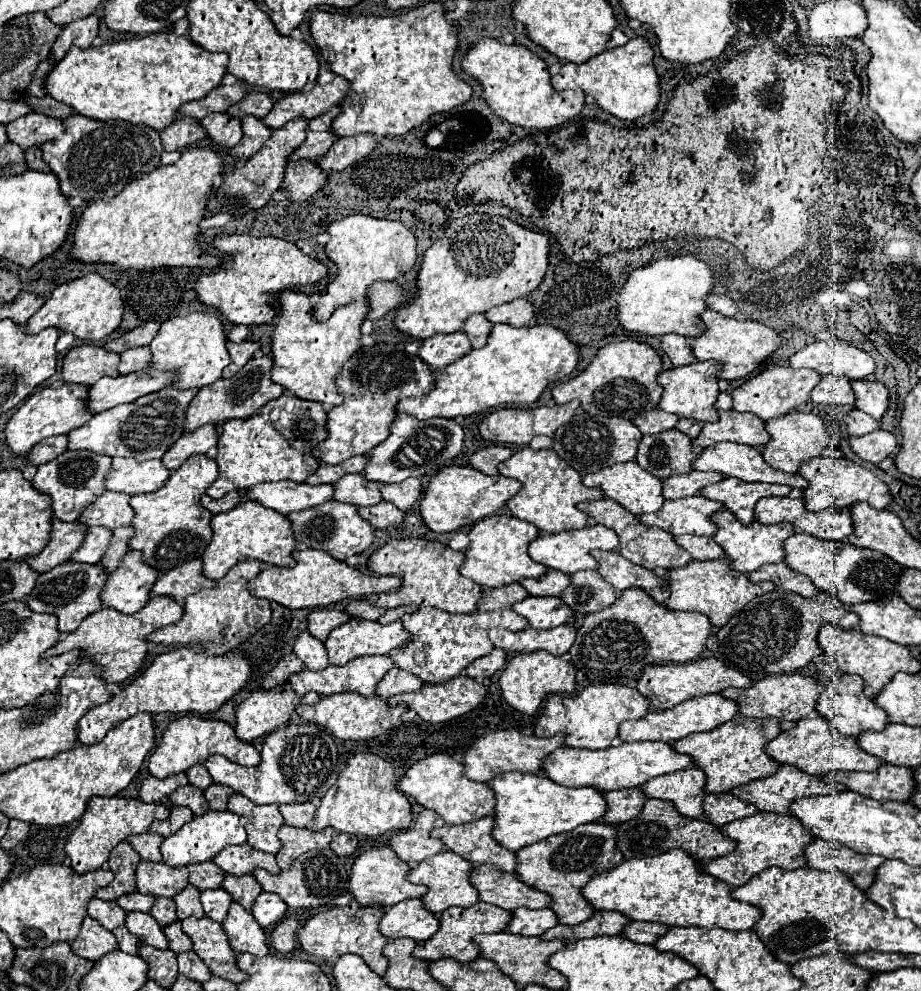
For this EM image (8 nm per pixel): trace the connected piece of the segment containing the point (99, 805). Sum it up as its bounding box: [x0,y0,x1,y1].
[66,796,170,874]

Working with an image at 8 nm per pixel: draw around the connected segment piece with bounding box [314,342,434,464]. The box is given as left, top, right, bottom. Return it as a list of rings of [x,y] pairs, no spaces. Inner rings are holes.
[[[380,342],[372,348],[358,350],[340,370],[336,384],[344,394],[344,402],[328,412],[330,436],[314,448],[314,456],[326,464],[340,464],[356,454],[368,454],[376,444],[382,444],[396,418],[400,398],[428,394],[434,384],[434,372],[418,356],[398,350],[394,344]]]

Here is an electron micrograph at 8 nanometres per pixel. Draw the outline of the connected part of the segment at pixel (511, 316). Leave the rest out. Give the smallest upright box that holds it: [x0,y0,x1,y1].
[486,298,532,326]

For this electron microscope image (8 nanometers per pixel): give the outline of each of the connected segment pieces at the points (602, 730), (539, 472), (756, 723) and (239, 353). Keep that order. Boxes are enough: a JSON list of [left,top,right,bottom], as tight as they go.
[[534,684,650,750],[498,446,604,534],[674,714,780,792],[222,340,260,378]]

